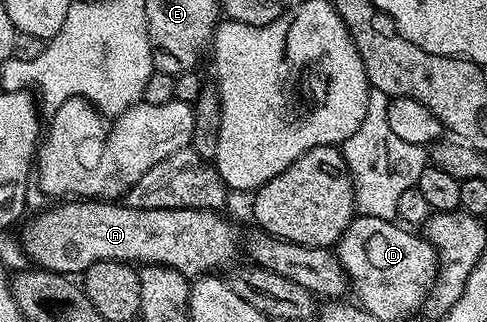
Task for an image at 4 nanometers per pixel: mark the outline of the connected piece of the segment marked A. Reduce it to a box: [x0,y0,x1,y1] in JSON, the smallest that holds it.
[23,198,237,278]

